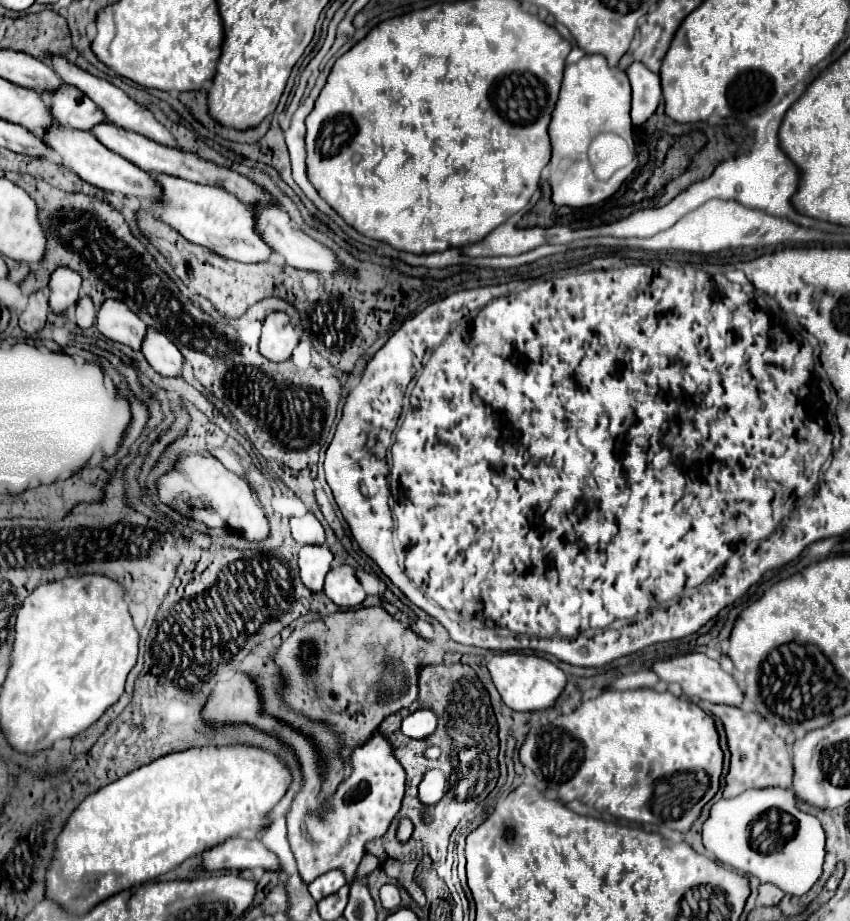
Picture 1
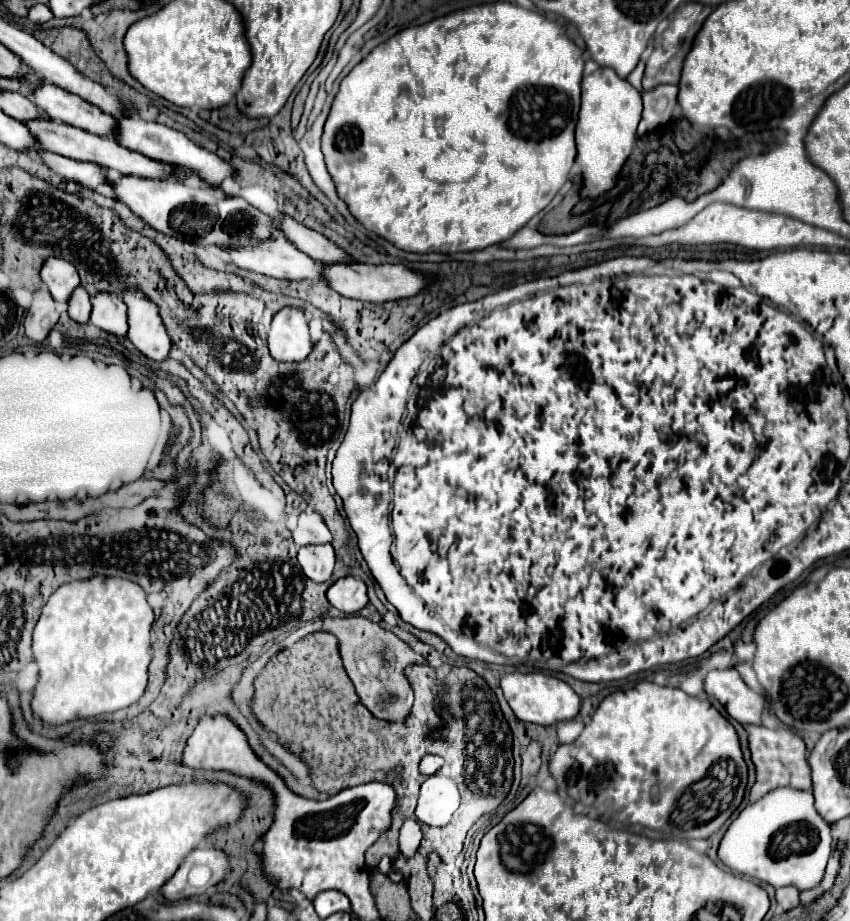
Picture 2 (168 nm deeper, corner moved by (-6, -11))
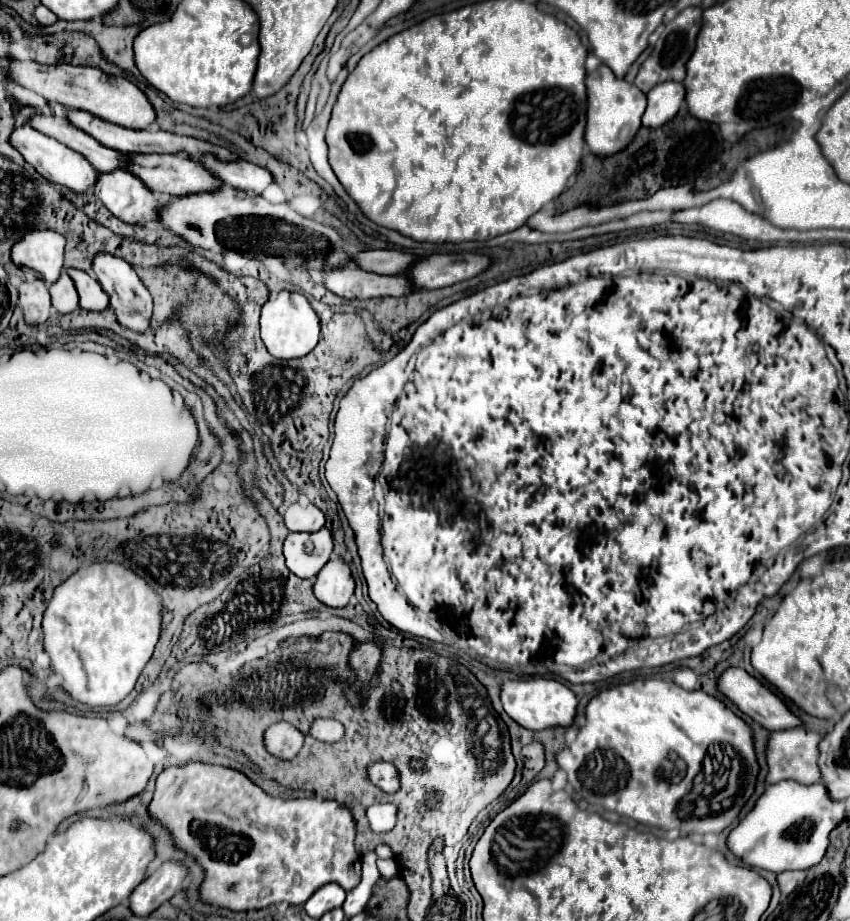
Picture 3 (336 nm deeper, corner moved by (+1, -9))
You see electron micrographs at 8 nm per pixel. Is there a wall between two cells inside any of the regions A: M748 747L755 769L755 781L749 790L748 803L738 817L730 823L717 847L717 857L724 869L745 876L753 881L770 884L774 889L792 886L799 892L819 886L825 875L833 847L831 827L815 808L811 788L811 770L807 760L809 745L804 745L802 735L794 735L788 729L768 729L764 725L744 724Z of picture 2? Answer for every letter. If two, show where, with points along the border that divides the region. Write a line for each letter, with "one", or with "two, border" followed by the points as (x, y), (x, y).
A: two, border (810, 791), (792, 789), (789, 786), (779, 786), (750, 804)

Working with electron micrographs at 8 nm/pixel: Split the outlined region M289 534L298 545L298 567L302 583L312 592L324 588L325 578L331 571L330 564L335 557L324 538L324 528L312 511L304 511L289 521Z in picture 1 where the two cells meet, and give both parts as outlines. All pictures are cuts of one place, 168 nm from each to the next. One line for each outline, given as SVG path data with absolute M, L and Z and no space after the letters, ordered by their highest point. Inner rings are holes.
M304 511L299 517L290 518L289 523L289 534L298 547L325 545L324 528L312 511Z
M307 545L298 547L298 567L302 583L312 592L324 588L325 578L331 571L330 564L335 557L334 550L325 545Z

